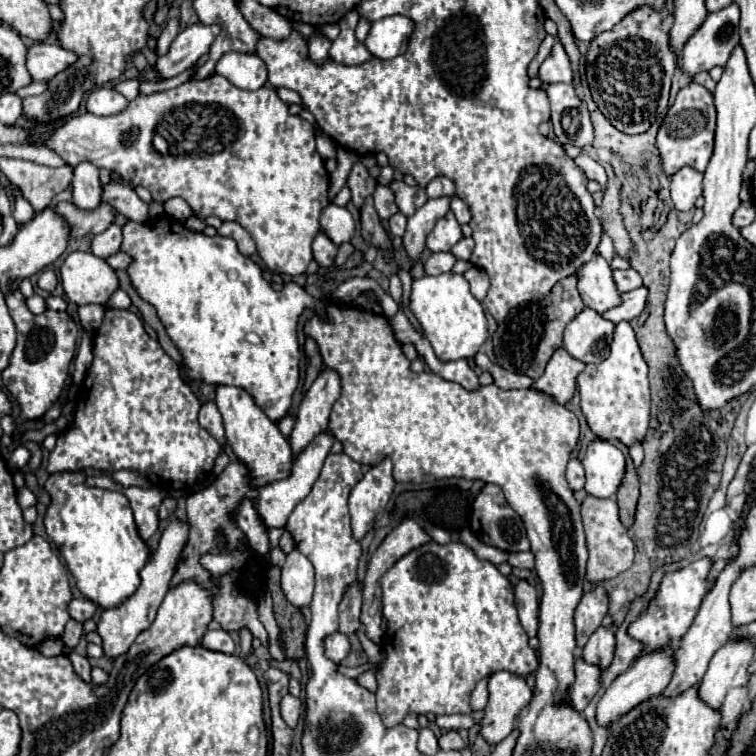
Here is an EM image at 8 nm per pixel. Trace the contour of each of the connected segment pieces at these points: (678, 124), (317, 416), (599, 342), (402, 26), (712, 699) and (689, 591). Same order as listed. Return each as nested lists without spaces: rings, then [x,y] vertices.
[[[691,81],[679,89],[673,105],[669,107],[659,131],[657,131],[657,149],[661,155],[661,167],[667,175],[677,173],[681,167],[693,167],[703,173],[711,155],[713,155],[713,139],[715,139],[715,105],[711,93]]]
[[[323,369],[319,377],[313,381],[313,385],[307,389],[299,405],[295,429],[291,433],[293,455],[299,455],[303,447],[327,427],[329,413],[339,393],[341,393],[339,375],[333,369]]]
[[[583,309],[565,329],[563,347],[583,363],[601,363],[609,357],[615,325],[593,309]]]
[[[391,15],[385,19],[373,21],[363,43],[373,57],[393,59],[405,53],[411,33],[413,33],[413,21],[409,17]]]
[[[729,639],[711,659],[709,669],[699,685],[699,699],[711,709],[721,709],[725,693],[731,687],[743,687],[749,681],[747,667],[753,659],[755,645],[751,641]]]
[[[697,559],[683,569],[665,573],[665,577],[661,579],[657,595],[649,601],[647,611],[643,611],[627,627],[627,635],[633,637],[635,641],[643,643],[643,653],[659,651],[659,649],[671,645],[673,641],[681,639],[687,633],[687,629],[691,627],[691,623],[693,623],[693,619],[699,611],[699,605],[701,605],[701,601],[707,593],[707,573],[709,573],[709,569],[711,569],[711,559]]]

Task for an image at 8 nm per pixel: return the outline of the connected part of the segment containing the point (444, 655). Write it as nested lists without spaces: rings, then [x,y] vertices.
[[[429,541],[413,549],[383,575],[381,591],[387,631],[381,643],[385,659],[375,667],[375,697],[377,713],[387,727],[399,725],[409,713],[471,713],[469,695],[477,681],[497,671],[527,677],[539,665],[535,651],[529,647],[529,637],[517,617],[513,585],[493,563],[477,559],[477,555],[463,543],[451,541],[447,545],[439,545]]]

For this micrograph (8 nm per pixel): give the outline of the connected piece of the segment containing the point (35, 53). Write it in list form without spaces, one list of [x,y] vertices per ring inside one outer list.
[[[35,43],[27,49],[27,71],[31,81],[49,81],[63,69],[67,69],[77,57],[71,51],[61,49],[59,45],[49,43]]]

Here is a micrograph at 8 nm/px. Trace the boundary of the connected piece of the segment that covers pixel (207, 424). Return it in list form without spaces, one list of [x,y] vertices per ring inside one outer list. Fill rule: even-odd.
[[[205,403],[201,407],[201,411],[199,411],[199,423],[201,423],[201,427],[205,427],[221,443],[221,447],[225,447],[223,419],[221,419],[221,413],[217,411],[215,403]]]

